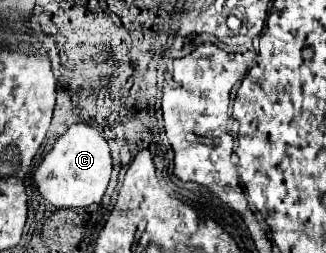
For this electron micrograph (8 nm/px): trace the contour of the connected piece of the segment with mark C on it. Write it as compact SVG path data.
M76 123L64 135L60 135L40 167L34 171L32 179L40 195L56 209L80 209L100 203L110 181L110 171L112 159L108 141L94 127L86 123Z

